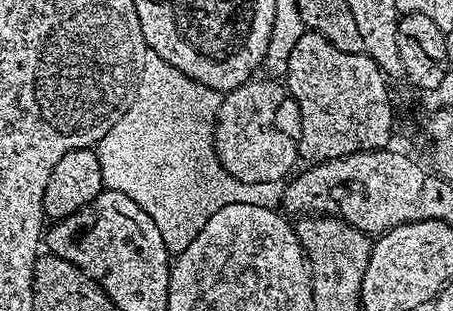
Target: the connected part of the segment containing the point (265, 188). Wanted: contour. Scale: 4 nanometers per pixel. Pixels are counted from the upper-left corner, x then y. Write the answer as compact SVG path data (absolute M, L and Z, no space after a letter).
M148 51L145 61L141 65L141 77L139 84L135 86L135 96L129 109L125 109L125 113L121 113L121 121L117 121L117 125L113 125L113 129L109 129L109 133L105 133L105 137L97 145L104 188L109 191L120 191L133 197L133 201L137 201L137 205L141 205L141 209L145 209L145 213L149 213L149 217L153 217L157 229L161 229L161 238L165 240L168 252L172 256L182 253L189 245L189 241L193 241L193 237L197 237L197 233L203 228L205 221L209 221L209 217L213 217L213 213L217 213L217 209L225 209L225 205L261 205L262 207L278 208L283 202L284 184L282 182L257 181L250 183L249 181L241 181L229 174L221 165L215 152L215 117L218 115L219 106L222 103L223 95L220 92L201 85L195 79L185 77L185 73L181 73L181 69L173 69L173 65L169 65L169 61L161 61L161 57L157 57L157 53Z

